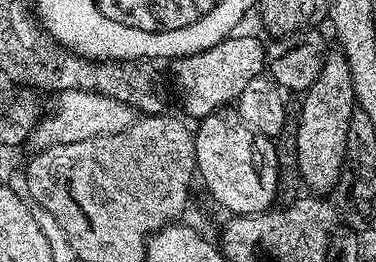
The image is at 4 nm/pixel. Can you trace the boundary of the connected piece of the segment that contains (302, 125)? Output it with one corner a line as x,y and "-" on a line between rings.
342,53
328,54
317,81
302,96
303,108
297,114
297,153
303,187
311,193
334,192
343,172
345,141
349,137
349,117
357,110
353,77

